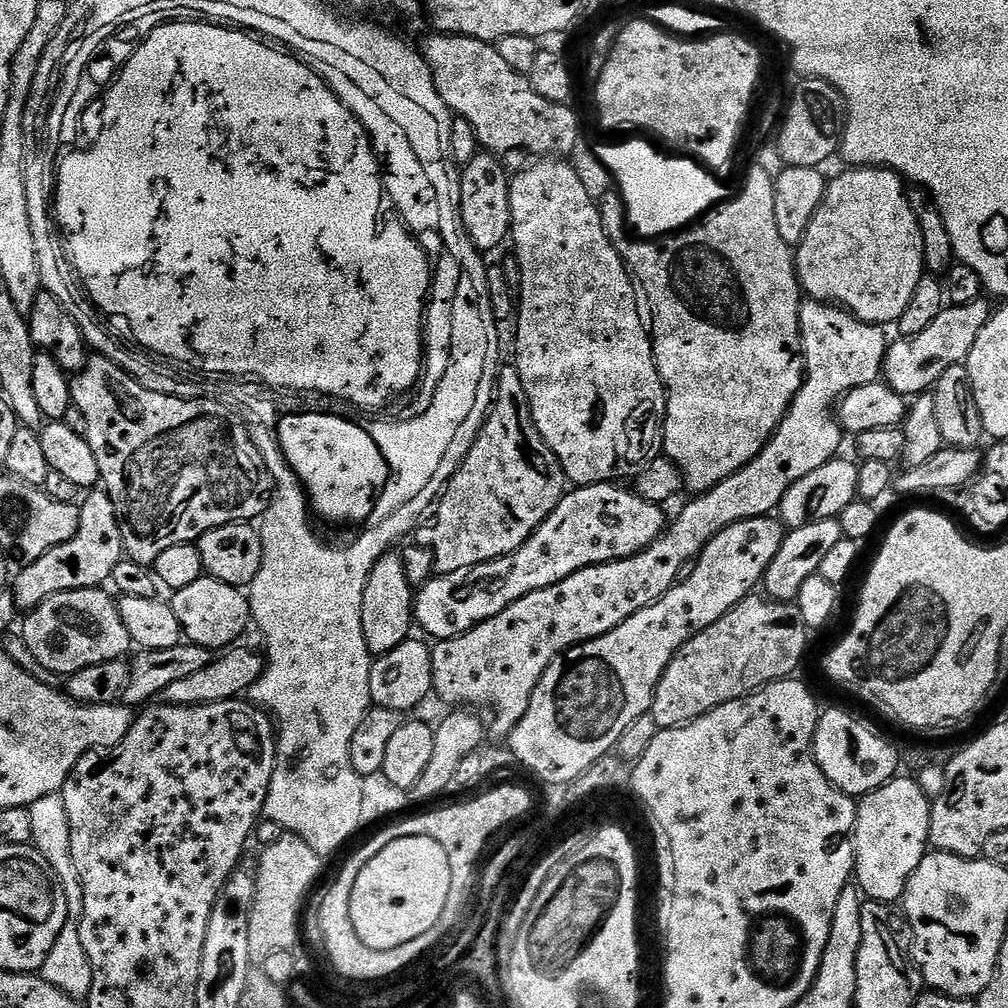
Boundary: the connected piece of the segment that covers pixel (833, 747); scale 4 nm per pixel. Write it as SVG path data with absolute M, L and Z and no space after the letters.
M840 708L821 711L812 748L826 778L830 778L835 788L853 798L863 798L881 788L887 780L897 775L896 767L899 769L902 764L901 753L896 753L895 746L886 737L879 736L870 725L855 720Z

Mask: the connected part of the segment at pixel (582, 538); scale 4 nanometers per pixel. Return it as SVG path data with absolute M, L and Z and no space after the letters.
M616 482L607 484L586 484L565 491L558 506L534 530L534 534L516 552L479 564L466 570L458 570L454 574L433 575L430 582L419 588L414 596L414 620L425 632L425 637L432 636L433 641L449 640L455 636L466 634L474 626L502 614L506 606L518 602L526 594L539 588L554 586L566 578L570 578L578 570L589 568L595 564L609 564L615 560L625 560L637 556L642 550L649 548L665 531L665 509L658 504L646 502L636 495L635 491L628 492Z

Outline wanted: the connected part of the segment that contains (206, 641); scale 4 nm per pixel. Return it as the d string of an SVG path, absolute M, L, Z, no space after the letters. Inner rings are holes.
M207 574L200 576L198 582L191 586L171 593L170 603L174 618L178 618L180 623L183 639L203 648L227 650L233 647L252 620L252 608L248 604L247 595L234 585L215 580Z

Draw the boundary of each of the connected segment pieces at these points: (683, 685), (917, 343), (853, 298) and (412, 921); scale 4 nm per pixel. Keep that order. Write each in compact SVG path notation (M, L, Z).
M760 594L747 596L725 616L718 618L714 626L706 626L706 630L690 638L690 642L686 642L676 651L652 695L650 715L654 718L657 729L681 728L726 702L748 696L776 680L789 679L808 648L808 636L810 630L804 625L802 614L795 603L765 598Z
M981 298L966 306L946 306L938 318L934 318L934 322L922 330L922 334L893 339L884 359L883 383L899 396L915 398L935 386L938 378L942 378L950 366L964 364L978 334L982 334L982 326L986 326L993 314L993 305L988 305L986 301Z
M849 167L848 172L828 180L822 202L800 244L795 245L796 276L805 297L834 304L867 324L895 325L910 306L914 290L924 275L922 230L908 201L905 181L889 168Z
M425 836L398 838L398 842L390 842L390 846L386 846L386 850L382 850L382 854L370 858L370 862L366 862L366 870L362 870L362 874L358 874L358 878L354 882L354 890L350 894L350 918L354 922L354 930L358 934L358 938L362 938L362 942L366 942L368 948L372 948L375 952L394 950L395 948L402 948L406 942L419 940L422 934L426 934L436 925L438 918L442 918L442 914L446 910L449 894L450 861L446 859L446 850L442 850L442 846L438 846L438 842L434 842L434 838L426 838Z

